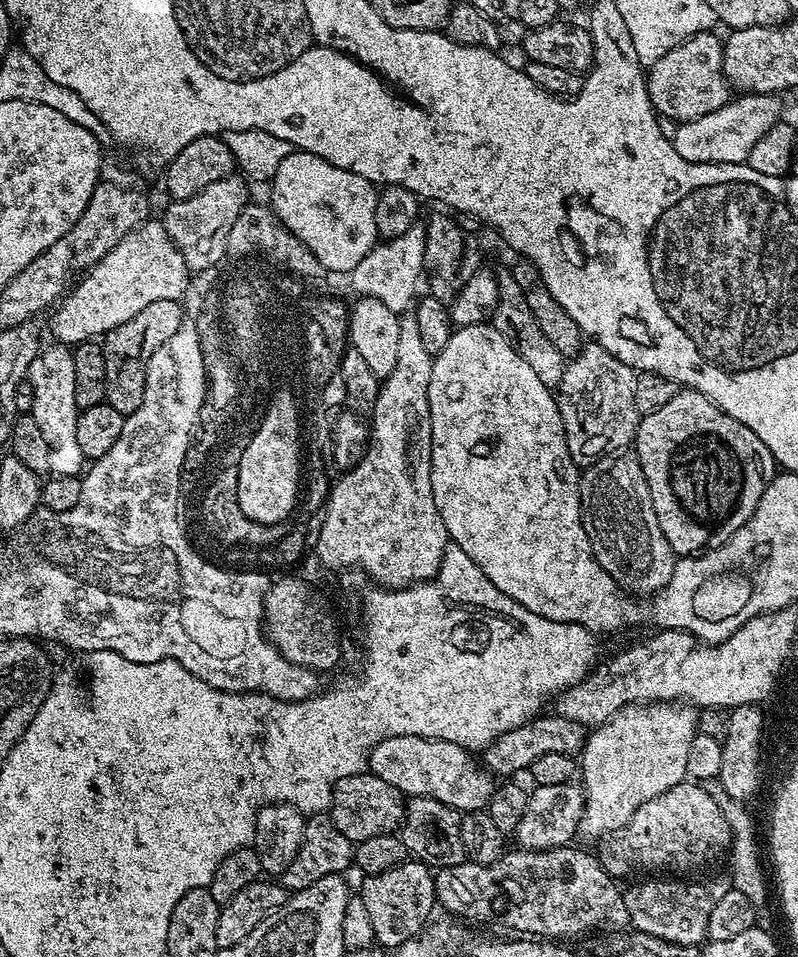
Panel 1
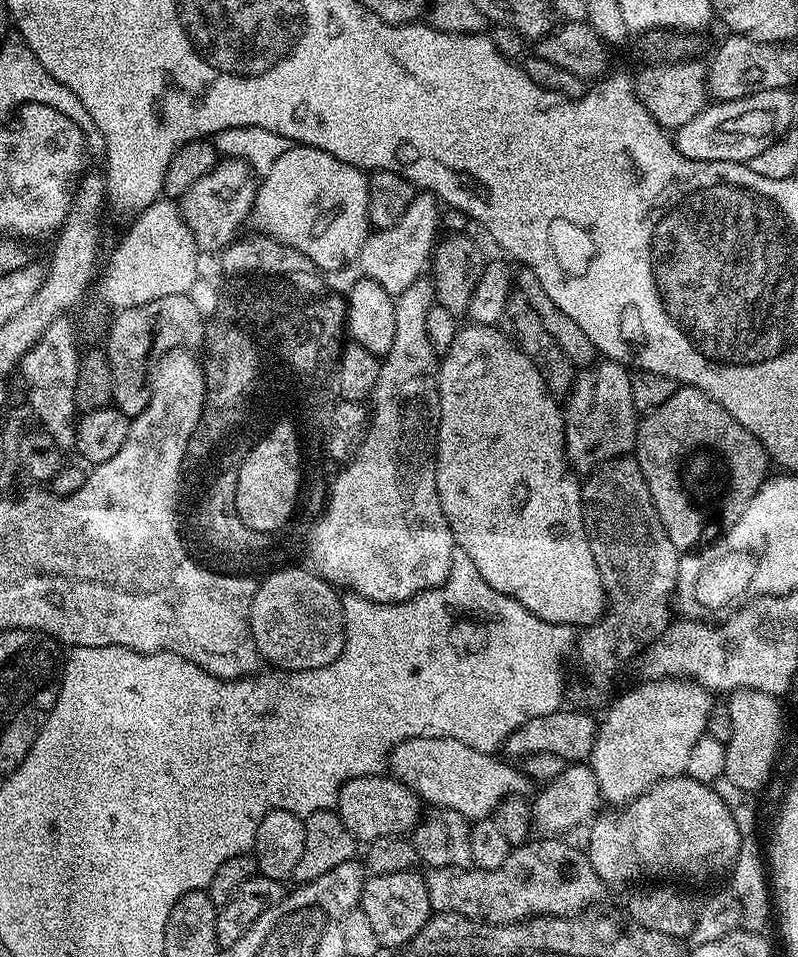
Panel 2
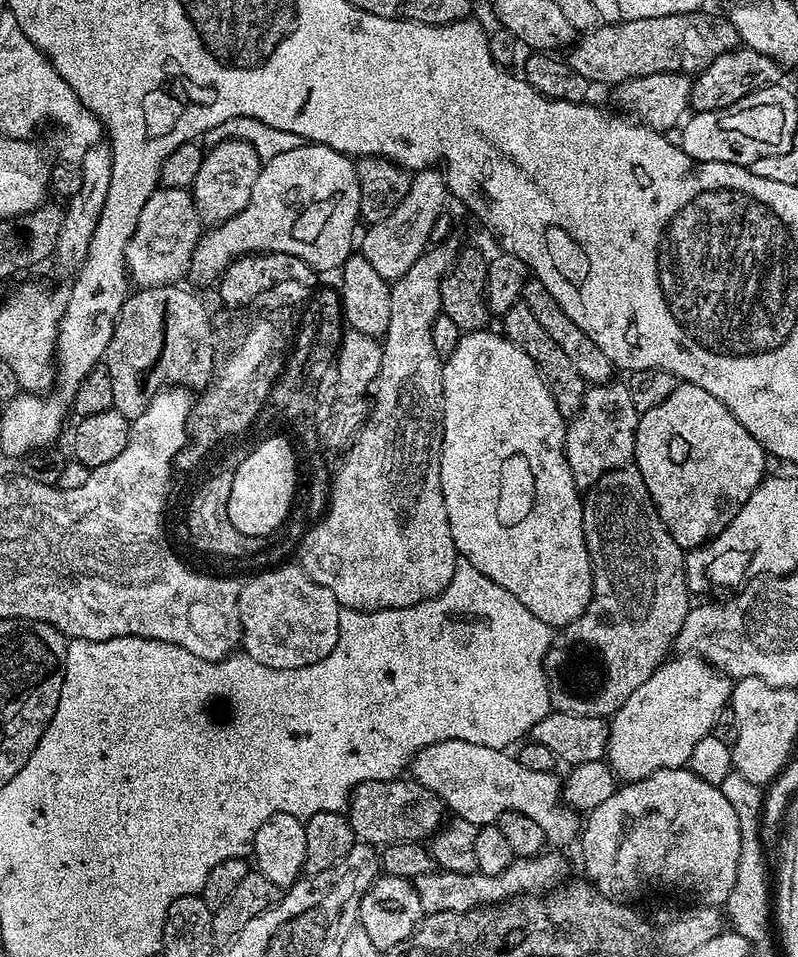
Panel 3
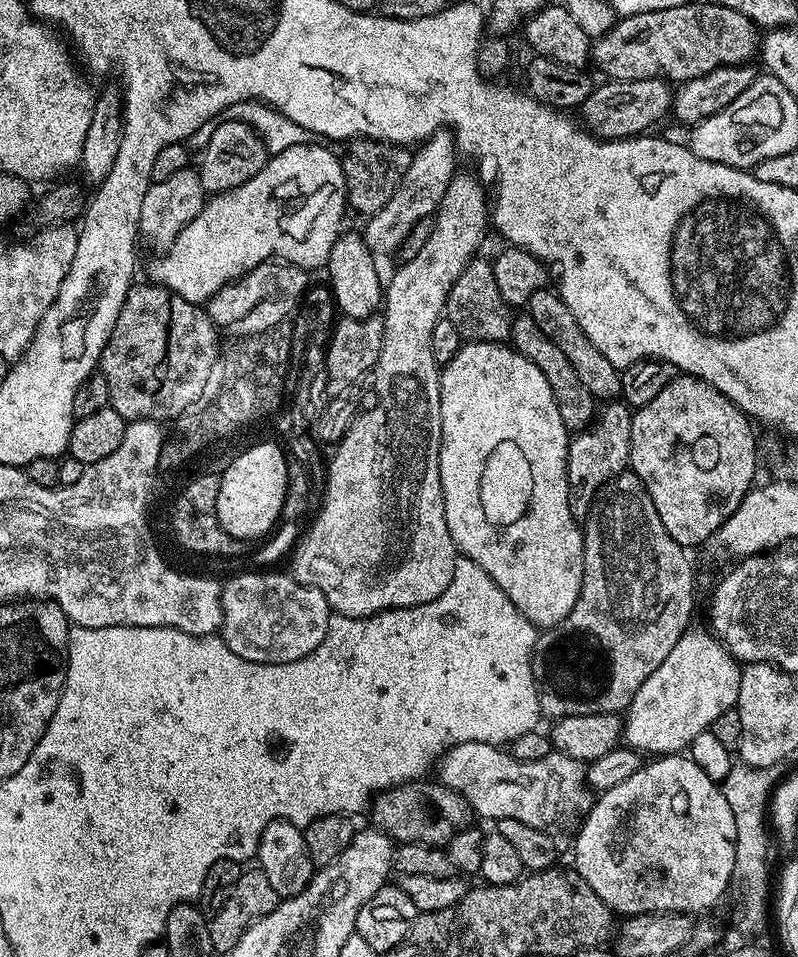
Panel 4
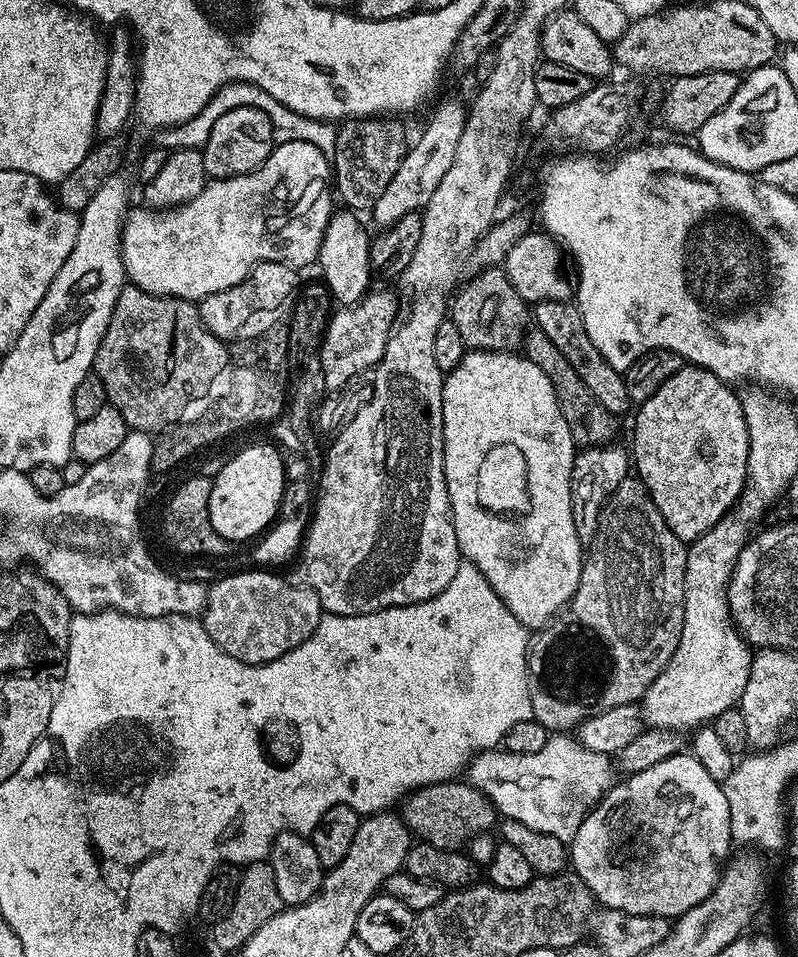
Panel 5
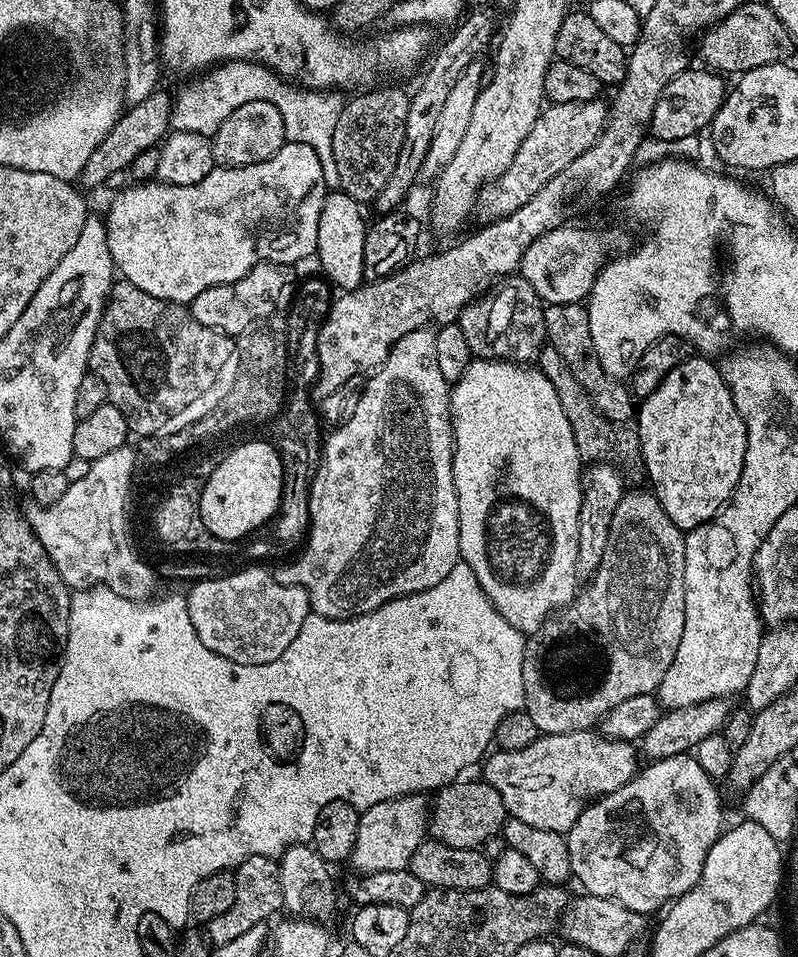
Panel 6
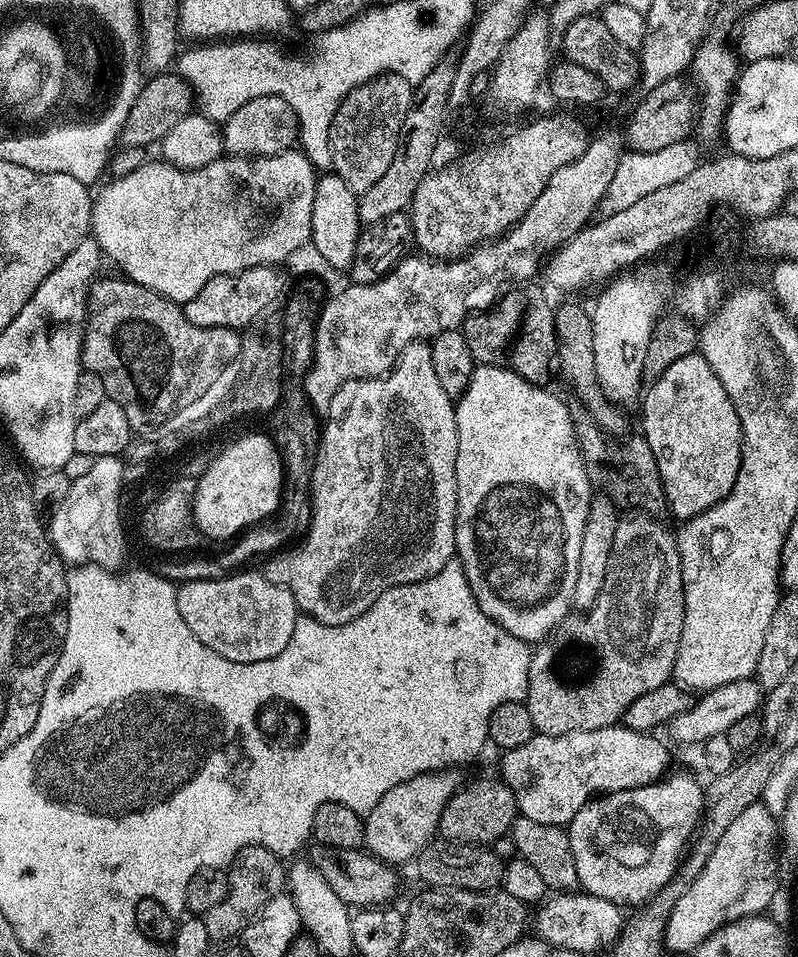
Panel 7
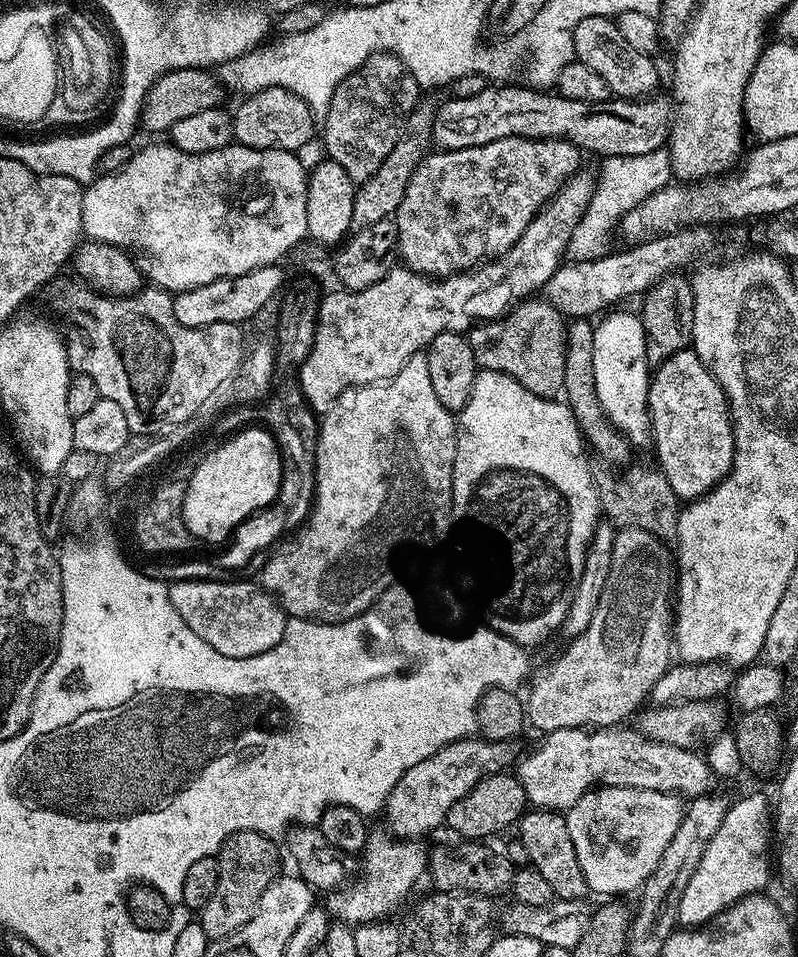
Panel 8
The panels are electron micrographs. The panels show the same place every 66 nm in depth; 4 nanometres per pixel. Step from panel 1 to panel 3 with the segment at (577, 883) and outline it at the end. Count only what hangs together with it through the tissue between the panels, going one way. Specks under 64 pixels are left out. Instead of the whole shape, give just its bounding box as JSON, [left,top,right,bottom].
[416,850,569,914]

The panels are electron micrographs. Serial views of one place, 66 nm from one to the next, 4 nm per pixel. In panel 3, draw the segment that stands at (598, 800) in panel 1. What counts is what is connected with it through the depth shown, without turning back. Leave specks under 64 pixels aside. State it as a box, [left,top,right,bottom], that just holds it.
[606,654,733,781]

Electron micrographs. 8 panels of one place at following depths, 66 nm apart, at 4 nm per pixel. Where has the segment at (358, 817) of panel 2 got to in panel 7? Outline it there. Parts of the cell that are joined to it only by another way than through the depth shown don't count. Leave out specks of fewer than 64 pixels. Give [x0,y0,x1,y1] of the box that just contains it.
[439,779,518,846]

